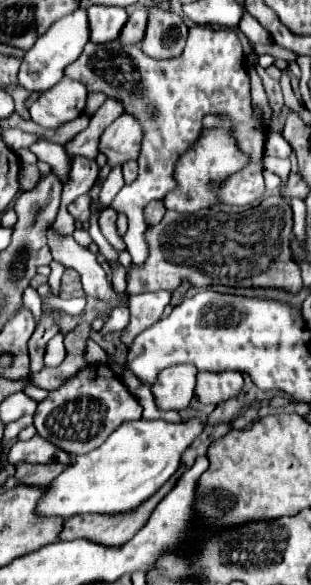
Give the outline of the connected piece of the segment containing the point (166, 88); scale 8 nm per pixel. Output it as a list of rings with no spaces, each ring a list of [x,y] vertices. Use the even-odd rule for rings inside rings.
[[[192,27],[188,33],[188,41],[184,51],[178,57],[172,59],[150,59],[146,53],[142,53],[140,47],[136,45],[124,45],[120,41],[110,41],[110,43],[86,43],[82,55],[70,63],[64,69],[64,75],[80,81],[82,85],[86,85],[88,91],[102,91],[112,99],[118,99],[124,103],[126,113],[132,113],[134,117],[140,119],[142,127],[146,129],[144,141],[142,141],[142,153],[138,157],[140,163],[140,175],[138,179],[120,189],[120,193],[114,197],[114,201],[110,203],[110,207],[116,213],[124,213],[128,217],[128,231],[124,235],[124,243],[128,247],[128,253],[132,255],[132,263],[136,267],[142,267],[148,259],[148,243],[144,237],[144,231],[148,229],[146,221],[144,221],[144,207],[152,201],[152,199],[164,199],[166,191],[174,189],[174,179],[170,179],[170,175],[174,173],[174,163],[178,161],[178,155],[182,155],[182,151],[186,151],[186,147],[190,147],[190,143],[194,143],[194,139],[198,139],[198,131],[202,131],[202,117],[206,113],[228,113],[234,121],[234,135],[240,143],[240,147],[244,151],[248,151],[252,155],[252,159],[256,163],[252,163],[250,167],[246,167],[246,171],[240,171],[238,175],[230,177],[226,181],[226,187],[220,187],[218,197],[221,204],[252,206],[257,205],[262,199],[264,193],[264,179],[262,179],[262,153],[264,153],[264,129],[260,129],[254,121],[250,113],[250,77],[246,73],[246,65],[244,65],[244,51],[240,45],[240,39],[236,35],[236,31],[232,29],[210,29],[210,27]]]

